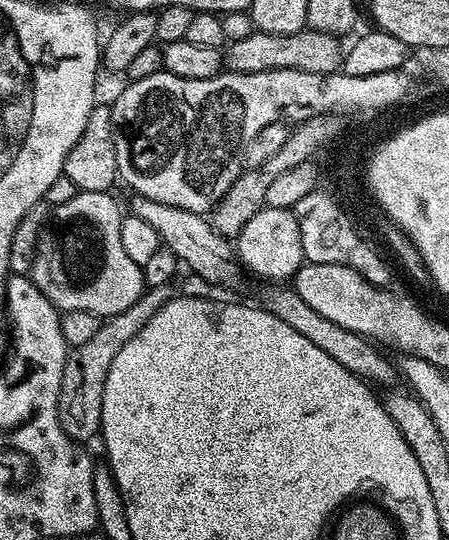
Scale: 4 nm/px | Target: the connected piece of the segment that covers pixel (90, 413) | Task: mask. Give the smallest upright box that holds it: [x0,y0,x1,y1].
[59,287,170,442]

